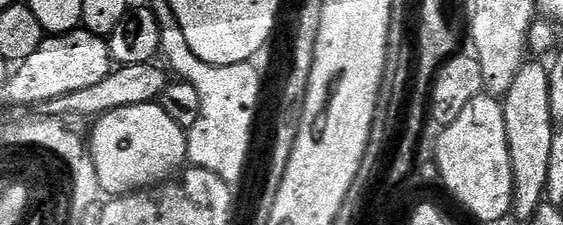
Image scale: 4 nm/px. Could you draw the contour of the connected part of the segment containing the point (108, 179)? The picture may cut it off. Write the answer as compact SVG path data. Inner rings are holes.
M157 103L119 107L105 112L93 124L92 134L88 136L89 160L95 168L101 193L109 197L127 195L155 185L187 159L185 133Z

